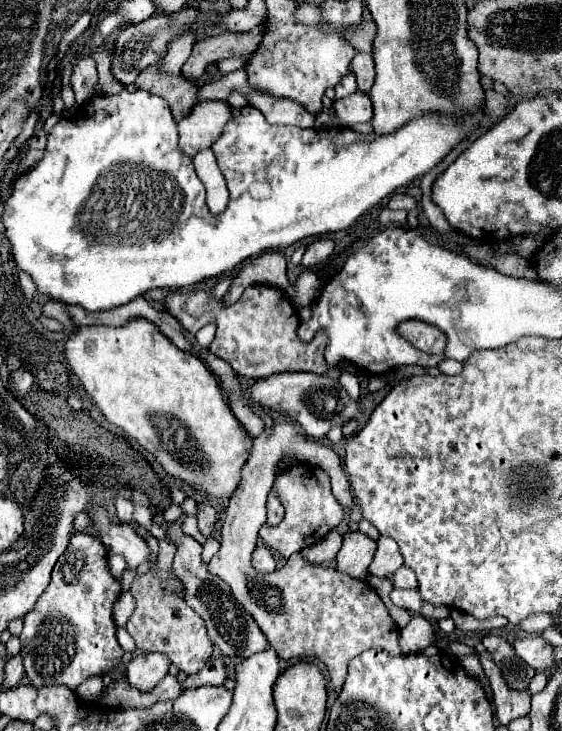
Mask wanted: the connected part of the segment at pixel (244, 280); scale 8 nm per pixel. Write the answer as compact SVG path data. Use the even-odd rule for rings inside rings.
M278 251L262 253L260 257L252 259L232 281L226 297L222 299L224 305L234 305L248 285L272 285L278 289L286 289L286 259Z

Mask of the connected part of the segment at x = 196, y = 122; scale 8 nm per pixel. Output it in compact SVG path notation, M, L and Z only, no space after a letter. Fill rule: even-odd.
M200 101L188 117L178 123L178 145L188 157L210 147L222 133L230 119L228 103L220 101Z

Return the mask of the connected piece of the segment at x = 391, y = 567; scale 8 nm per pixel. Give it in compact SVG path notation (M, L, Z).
M380 537L376 541L378 549L376 549L376 555L369 566L369 573L371 575L378 575L378 577L390 577L396 569L402 567L402 553L396 545L394 539L388 539L388 537Z

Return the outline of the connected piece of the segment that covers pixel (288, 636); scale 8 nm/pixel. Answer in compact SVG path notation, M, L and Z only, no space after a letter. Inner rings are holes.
M274 415L274 425L254 439L254 449L242 469L242 483L226 507L220 551L208 567L230 585L236 601L252 615L280 659L316 657L326 665L334 691L340 691L346 681L348 663L356 655L372 647L382 647L390 655L402 653L398 645L400 629L388 615L378 593L366 581L348 577L332 567L312 565L304 561L300 553L292 555L282 569L266 575L256 573L250 557L256 547L258 531L266 521L266 499L276 479L276 469L284 457L296 457L298 461L322 467L332 479L332 493L338 501L348 509L354 506L349 479L342 471L340 457L330 447L306 439L288 417Z

